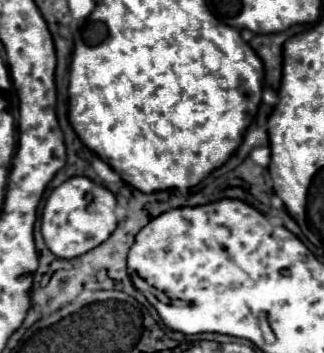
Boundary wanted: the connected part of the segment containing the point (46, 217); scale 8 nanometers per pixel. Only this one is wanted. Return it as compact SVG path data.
M73 176L57 186L45 202L41 226L47 248L59 258L77 258L101 242L105 242L116 229L118 220L114 217L116 196L107 188L83 176Z

